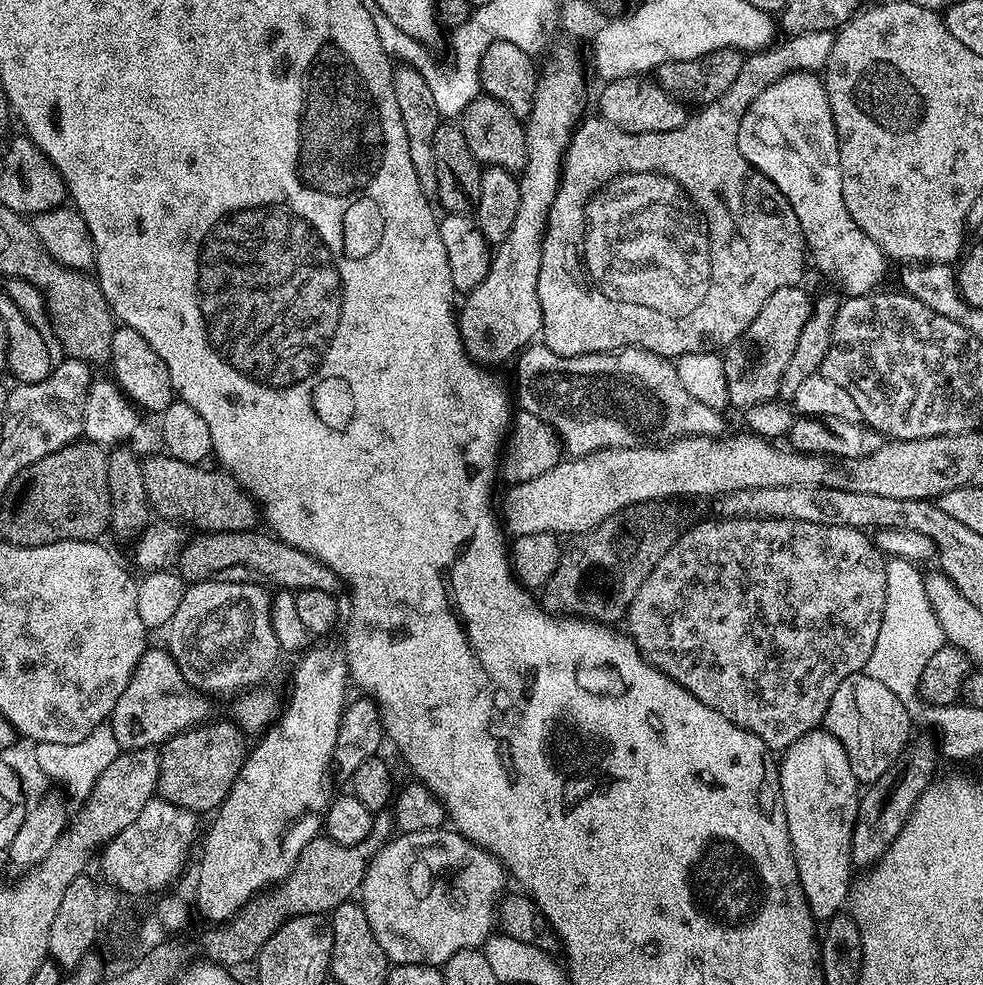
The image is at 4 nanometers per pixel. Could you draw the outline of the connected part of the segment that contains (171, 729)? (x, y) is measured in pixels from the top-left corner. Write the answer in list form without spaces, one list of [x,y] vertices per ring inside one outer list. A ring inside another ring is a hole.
[[[163,647],[145,648],[138,666],[133,670],[122,698],[114,706],[110,723],[114,738],[118,738],[121,749],[151,748],[163,745],[164,741],[178,735],[186,728],[194,728],[205,723],[205,697],[185,684],[178,666]]]

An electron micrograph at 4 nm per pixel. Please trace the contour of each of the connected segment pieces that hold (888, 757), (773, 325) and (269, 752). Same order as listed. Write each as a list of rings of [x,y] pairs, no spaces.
[[[867,671],[850,674],[842,686],[834,690],[834,698],[830,698],[822,724],[830,735],[842,742],[850,766],[860,782],[882,778],[882,774],[890,770],[893,762],[908,747],[913,735],[911,732],[914,732],[913,722],[902,702],[889,688],[882,686],[882,682],[870,678]]]
[[[782,286],[782,290],[777,290],[766,298],[766,306],[758,310],[758,318],[750,322],[733,344],[728,345],[723,353],[724,365],[726,366],[726,386],[728,387],[728,403],[734,409],[747,410],[750,406],[758,406],[758,402],[777,399],[780,395],[780,383],[782,374],[790,362],[790,354],[794,354],[794,346],[798,346],[798,334],[802,334],[802,326],[806,318],[810,318],[813,297],[807,296],[800,286]]]
[[[320,644],[317,648],[311,648],[299,653],[300,661],[292,672],[292,689],[288,692],[288,700],[286,696],[278,722],[259,737],[260,744],[251,745],[234,786],[211,817],[212,825],[208,828],[208,837],[200,852],[200,869],[196,872],[196,908],[210,920],[208,922],[229,921],[253,897],[286,879],[303,848],[321,835],[324,814],[334,799],[334,757],[340,719],[350,696],[350,677],[348,662],[339,647],[327,648]]]

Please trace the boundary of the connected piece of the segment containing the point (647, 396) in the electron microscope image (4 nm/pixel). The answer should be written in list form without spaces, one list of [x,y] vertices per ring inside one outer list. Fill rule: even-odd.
[[[536,346],[531,350],[519,353],[516,364],[516,392],[520,395],[519,407],[526,412],[534,412],[548,421],[548,425],[556,431],[560,437],[563,451],[569,457],[588,456],[591,452],[601,452],[607,448],[639,448],[641,446],[659,446],[667,444],[670,440],[679,440],[681,436],[714,436],[719,437],[725,431],[724,416],[716,412],[710,406],[702,406],[691,394],[686,394],[682,382],[678,379],[675,363],[667,356],[659,356],[653,352],[648,352],[645,348],[622,348],[619,352],[595,352],[585,356],[559,356],[549,352],[543,346]],[[556,400],[556,416],[552,416],[552,408],[548,403]]]

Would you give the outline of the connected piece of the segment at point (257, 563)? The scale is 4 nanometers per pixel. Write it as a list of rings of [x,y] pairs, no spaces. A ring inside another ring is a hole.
[[[262,530],[196,534],[180,550],[178,571],[188,584],[213,580],[258,584],[261,587],[295,592],[302,589],[323,590],[330,594],[337,593],[337,589],[342,586],[342,581],[324,563]]]

